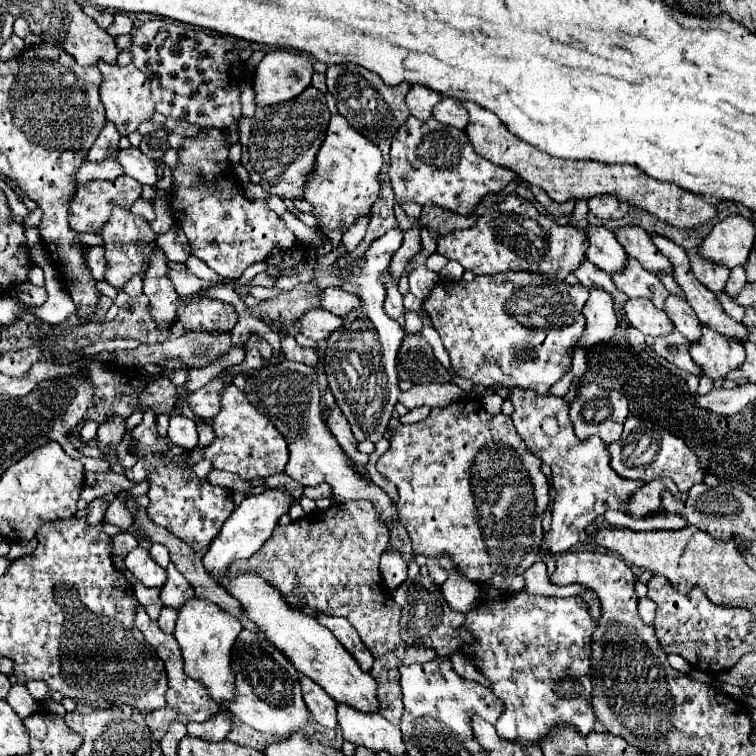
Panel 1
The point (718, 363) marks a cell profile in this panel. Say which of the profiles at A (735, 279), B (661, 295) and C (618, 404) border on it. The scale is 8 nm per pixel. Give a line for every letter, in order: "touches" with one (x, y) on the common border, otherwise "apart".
A: apart
B: apart
C: apart

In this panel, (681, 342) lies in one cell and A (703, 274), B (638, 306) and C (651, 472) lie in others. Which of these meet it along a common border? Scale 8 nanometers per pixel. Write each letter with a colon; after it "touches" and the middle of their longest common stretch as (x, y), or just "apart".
A: apart
B: touches (661, 336)
C: apart

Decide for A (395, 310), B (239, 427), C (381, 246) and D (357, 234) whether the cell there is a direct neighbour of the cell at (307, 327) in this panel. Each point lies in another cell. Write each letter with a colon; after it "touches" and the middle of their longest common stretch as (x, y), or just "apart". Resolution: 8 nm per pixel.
A: apart
B: apart
C: touches (336, 329)
D: apart

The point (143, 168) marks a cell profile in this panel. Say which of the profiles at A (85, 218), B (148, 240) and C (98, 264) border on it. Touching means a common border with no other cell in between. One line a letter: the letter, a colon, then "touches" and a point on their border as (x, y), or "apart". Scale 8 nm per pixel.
A: touches (134, 178)
B: apart
C: apart

